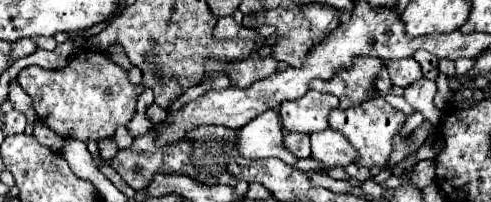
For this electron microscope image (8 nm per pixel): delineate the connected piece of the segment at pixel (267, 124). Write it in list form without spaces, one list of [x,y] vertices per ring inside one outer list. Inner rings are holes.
[[[269,110],[237,130],[237,148],[249,160],[275,156],[285,164],[295,164],[299,159],[285,148],[283,136],[279,114]]]

